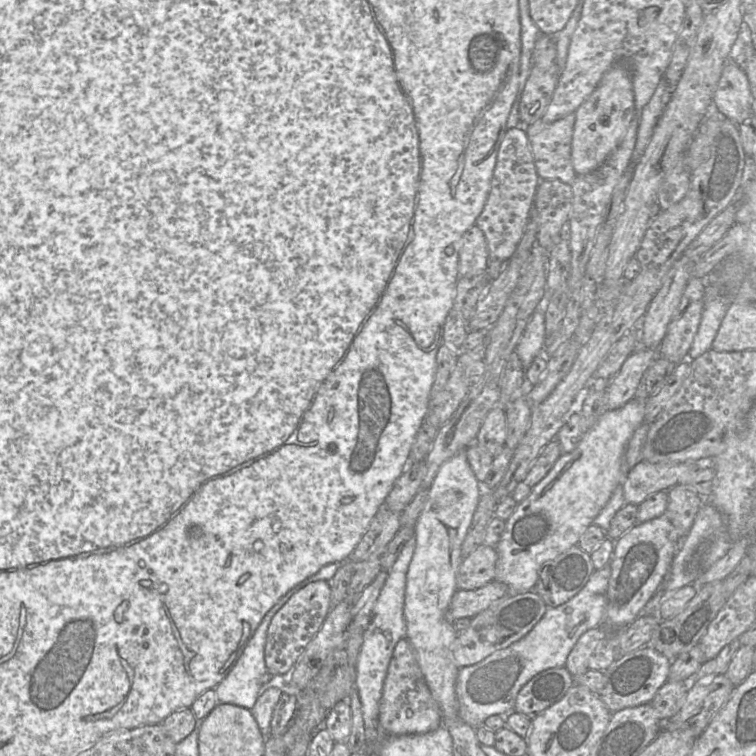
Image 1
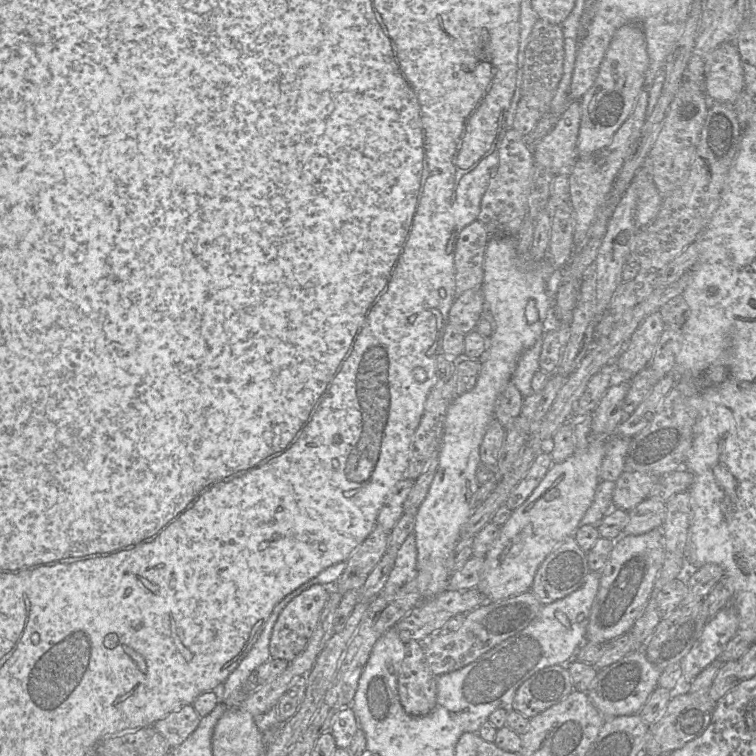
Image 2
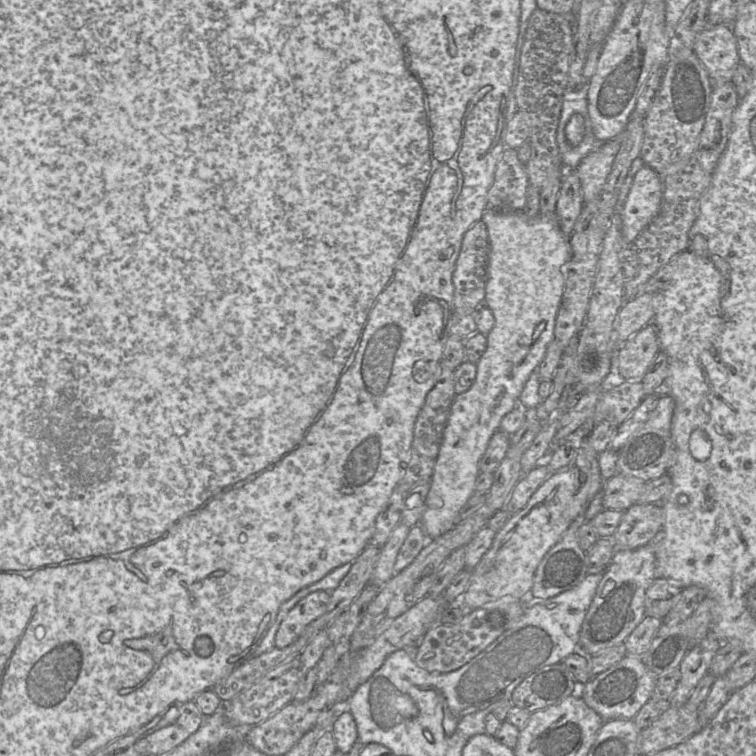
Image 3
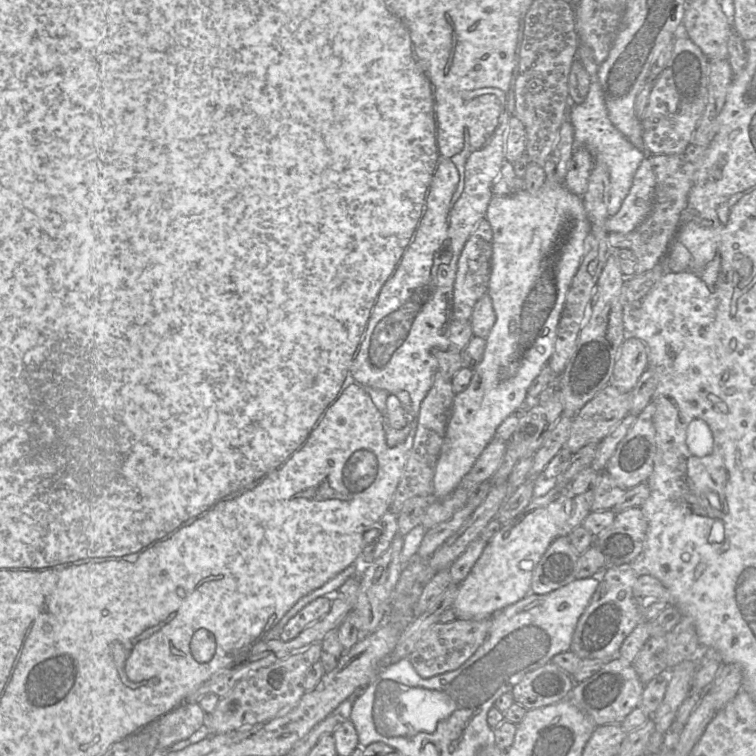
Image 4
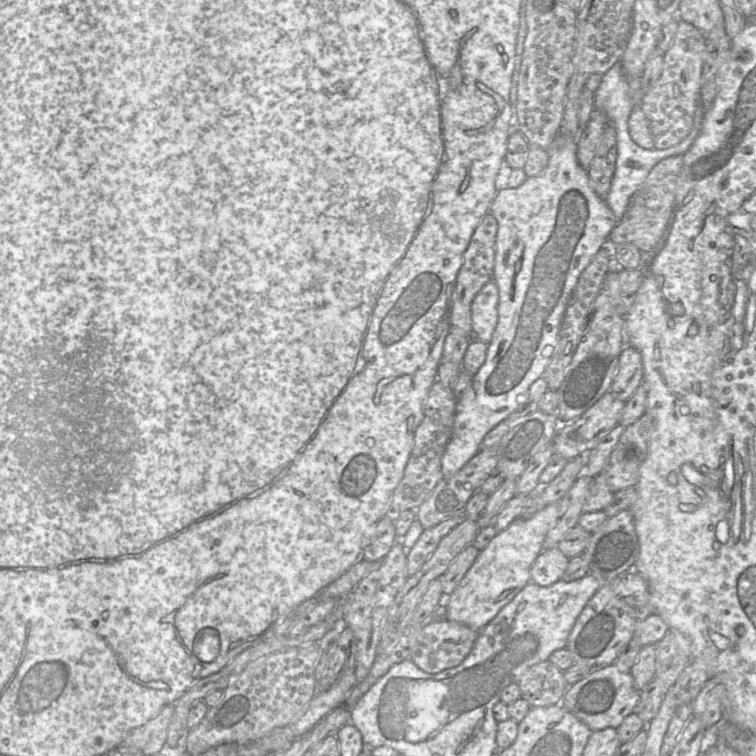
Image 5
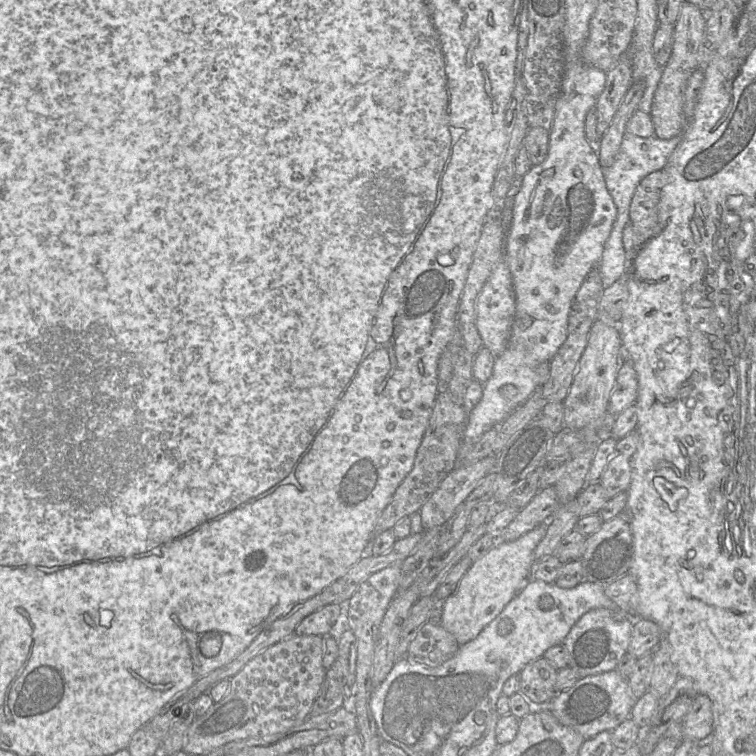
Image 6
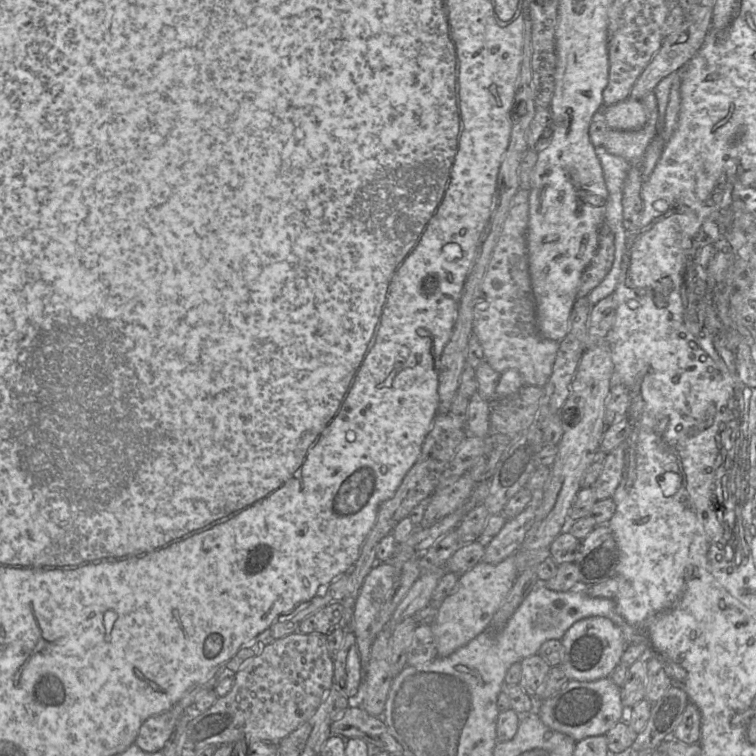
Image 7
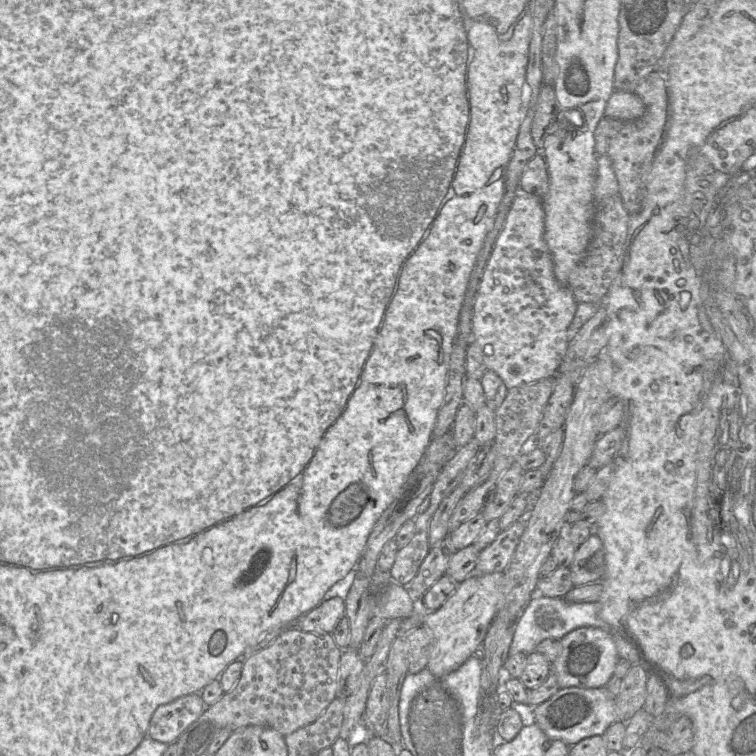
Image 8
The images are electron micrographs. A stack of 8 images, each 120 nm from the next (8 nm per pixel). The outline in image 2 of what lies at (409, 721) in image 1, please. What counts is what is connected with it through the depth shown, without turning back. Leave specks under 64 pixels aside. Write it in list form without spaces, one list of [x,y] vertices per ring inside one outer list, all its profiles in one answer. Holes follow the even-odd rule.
[[[410,641],[405,644],[405,656],[398,674],[398,695],[403,709],[412,716],[425,716],[436,705],[437,676],[431,672],[428,666],[420,641]]]

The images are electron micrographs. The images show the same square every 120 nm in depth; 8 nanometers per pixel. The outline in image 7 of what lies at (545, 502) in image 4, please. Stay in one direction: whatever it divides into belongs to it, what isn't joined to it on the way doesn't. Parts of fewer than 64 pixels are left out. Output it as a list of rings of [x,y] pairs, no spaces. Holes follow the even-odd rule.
[[[514,554],[498,564],[481,561],[459,576],[454,591],[437,606],[438,615],[435,623],[429,625],[435,636],[438,657],[451,655],[488,628],[517,576]]]

